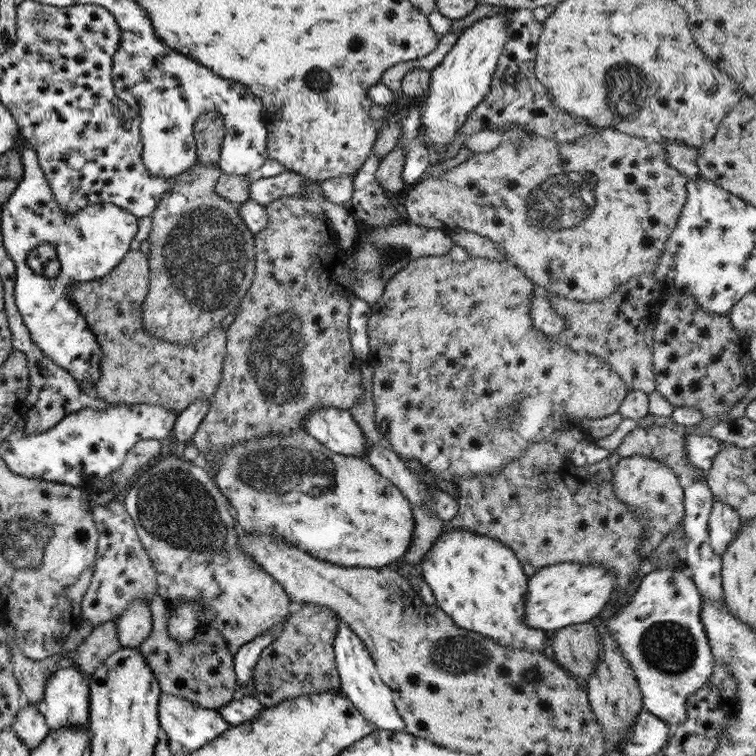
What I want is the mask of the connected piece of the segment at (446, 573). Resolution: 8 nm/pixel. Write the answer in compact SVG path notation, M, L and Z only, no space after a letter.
M463 528L445 530L441 535L418 564L436 607L459 628L487 636L505 648L529 648L535 654L543 654L549 635L523 622L527 577L513 551L483 534L471 534Z

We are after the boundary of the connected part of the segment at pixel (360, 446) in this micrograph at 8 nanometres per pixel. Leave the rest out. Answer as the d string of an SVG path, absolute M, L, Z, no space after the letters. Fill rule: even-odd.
M345 409L309 410L303 420L303 430L335 454L365 459L367 438Z

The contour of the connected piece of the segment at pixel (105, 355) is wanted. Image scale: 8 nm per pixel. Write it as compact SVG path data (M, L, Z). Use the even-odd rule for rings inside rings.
M138 249L129 250L121 261L106 276L95 281L71 286L68 298L78 307L85 323L101 349L99 378L91 386L94 394L110 404L149 404L161 406L175 414L183 412L194 401L212 402L215 388L221 382L221 368L225 358L226 330L215 326L202 338L189 345L175 345L169 341L154 338L146 332L141 321L141 308L148 288L148 260L146 254Z

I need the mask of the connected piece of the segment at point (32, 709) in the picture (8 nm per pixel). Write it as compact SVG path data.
M28 701L21 705L11 728L29 752L40 746L41 742L44 742L49 730L38 706L29 704Z

